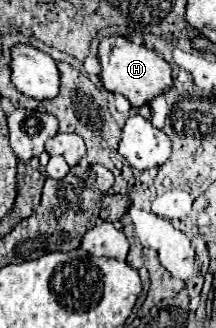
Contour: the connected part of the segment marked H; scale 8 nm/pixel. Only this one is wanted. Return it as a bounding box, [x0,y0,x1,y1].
[98,37,172,107]

